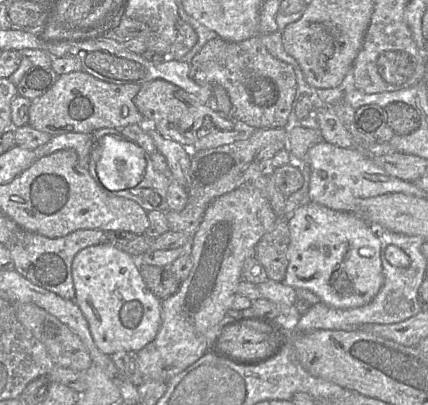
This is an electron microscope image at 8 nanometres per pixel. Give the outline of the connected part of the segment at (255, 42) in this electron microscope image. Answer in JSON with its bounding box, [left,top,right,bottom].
[190,35,297,130]

